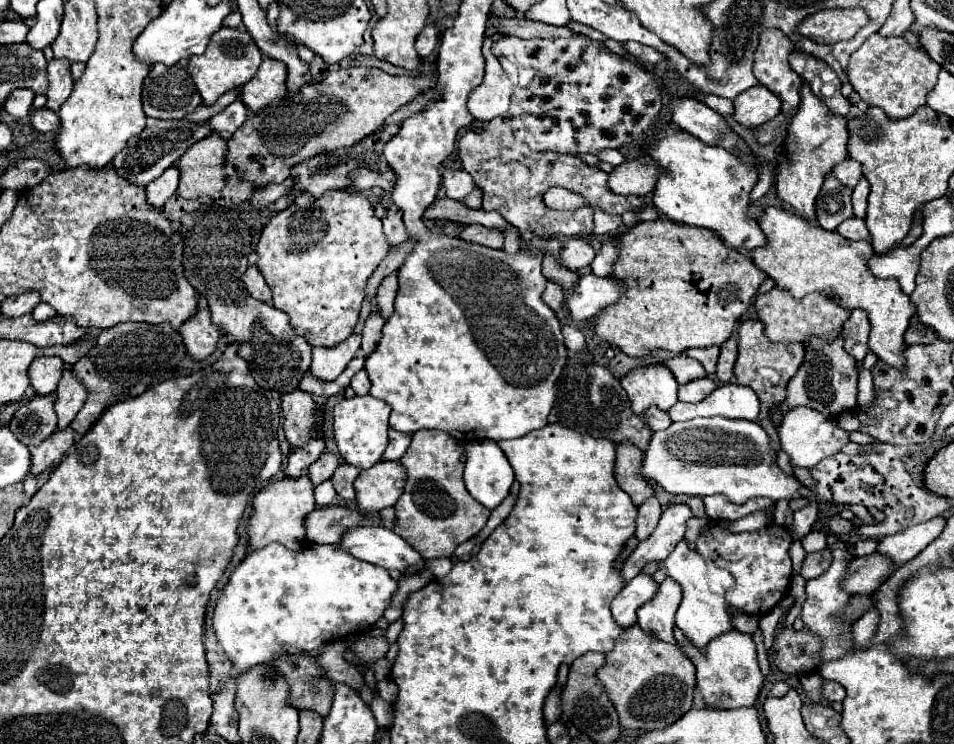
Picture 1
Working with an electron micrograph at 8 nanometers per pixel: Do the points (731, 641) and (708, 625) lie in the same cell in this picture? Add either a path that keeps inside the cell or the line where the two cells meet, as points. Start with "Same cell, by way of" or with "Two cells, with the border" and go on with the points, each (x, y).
Two cells, with the border (691, 643), (696, 648), (705, 650), (706, 646), (714, 638), (726, 632), (731, 632), (734, 629)

